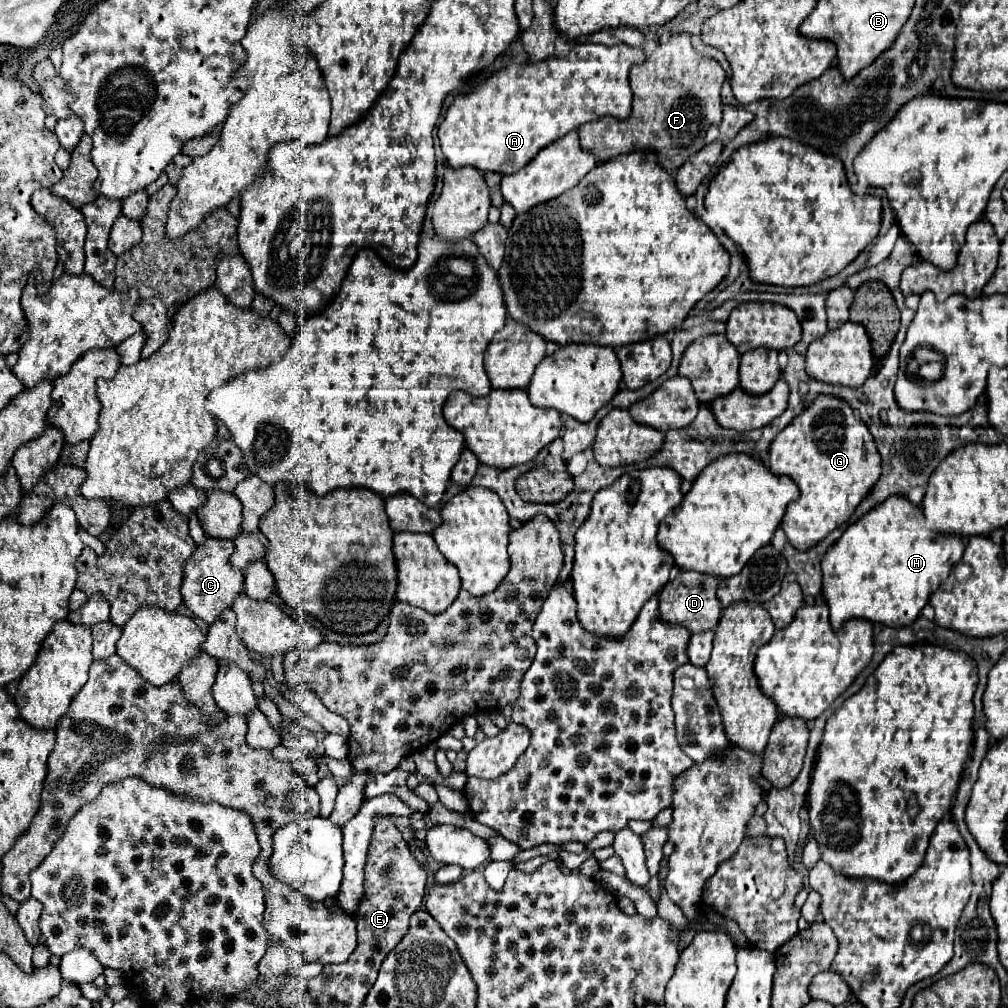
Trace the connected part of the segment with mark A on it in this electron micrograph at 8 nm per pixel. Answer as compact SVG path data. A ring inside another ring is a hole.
M578 42L572 46L568 56L552 56L550 60L540 60L534 64L510 64L490 74L474 90L458 94L454 98L444 122L438 128L440 146L448 164L452 168L474 166L478 170L492 170L500 174L518 172L538 154L540 148L552 144L580 124L586 124L606 114L626 118L632 110L632 88L628 72L632 64L642 62L644 58L644 50L628 44L602 46L592 42Z

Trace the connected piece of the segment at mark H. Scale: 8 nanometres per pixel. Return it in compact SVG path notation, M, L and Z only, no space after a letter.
M892 496L862 516L862 520L850 524L838 542L830 546L822 558L822 594L830 608L830 624L834 630L850 618L866 618L870 622L882 622L892 628L910 626L920 610L926 606L930 594L950 576L956 562L964 552L964 540L958 534L930 532L924 526L922 508L912 504L906 496Z

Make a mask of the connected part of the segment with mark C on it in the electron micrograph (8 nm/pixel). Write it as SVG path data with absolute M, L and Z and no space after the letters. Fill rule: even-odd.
M210 540L198 544L192 552L190 560L184 564L184 580L182 580L182 598L188 608L202 618L206 624L212 624L226 608L230 608L234 596L242 592L244 574L230 564L230 554L234 550L232 540Z

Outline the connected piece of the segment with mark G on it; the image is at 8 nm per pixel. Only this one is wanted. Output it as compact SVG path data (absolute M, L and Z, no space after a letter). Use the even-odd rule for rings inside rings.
M826 394L816 396L810 408L804 408L784 430L778 432L778 436L770 444L770 470L778 476L780 474L790 476L800 488L800 500L788 504L782 528L788 540L794 544L794 548L806 550L852 516L854 508L876 484L882 470L882 458L870 430L866 428L866 424L862 424L854 408L850 408L846 400Z

